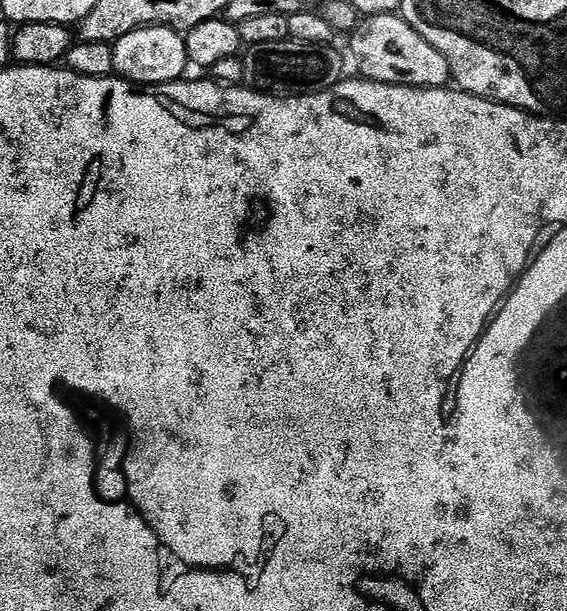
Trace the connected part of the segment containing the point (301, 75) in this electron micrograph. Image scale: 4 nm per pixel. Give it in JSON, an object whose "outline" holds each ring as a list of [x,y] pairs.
{"outline":[[[291,38],[278,42],[247,45],[242,52],[244,62],[243,83],[255,92],[266,92],[269,96],[309,96],[311,92],[321,92],[327,88],[333,88],[342,79],[340,56],[334,49],[335,47],[332,46],[307,44]]]}

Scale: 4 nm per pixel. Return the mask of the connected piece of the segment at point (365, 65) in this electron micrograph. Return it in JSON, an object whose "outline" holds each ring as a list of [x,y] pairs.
{"outline":[[[387,12],[363,17],[352,29],[350,39],[348,48],[352,51],[352,60],[360,71],[357,73],[365,80],[405,84],[407,88],[443,88],[449,83],[452,71],[446,58],[442,58],[442,54],[438,54],[438,50],[434,50],[434,46],[399,14]]]}

